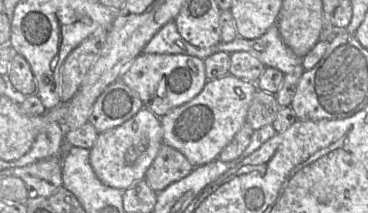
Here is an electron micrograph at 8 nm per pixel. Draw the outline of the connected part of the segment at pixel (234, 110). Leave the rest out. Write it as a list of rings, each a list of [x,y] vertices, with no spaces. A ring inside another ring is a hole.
[[[231,74],[208,80],[196,97],[160,117],[163,144],[179,150],[195,167],[214,161],[247,122],[248,110],[257,89],[256,83]]]

